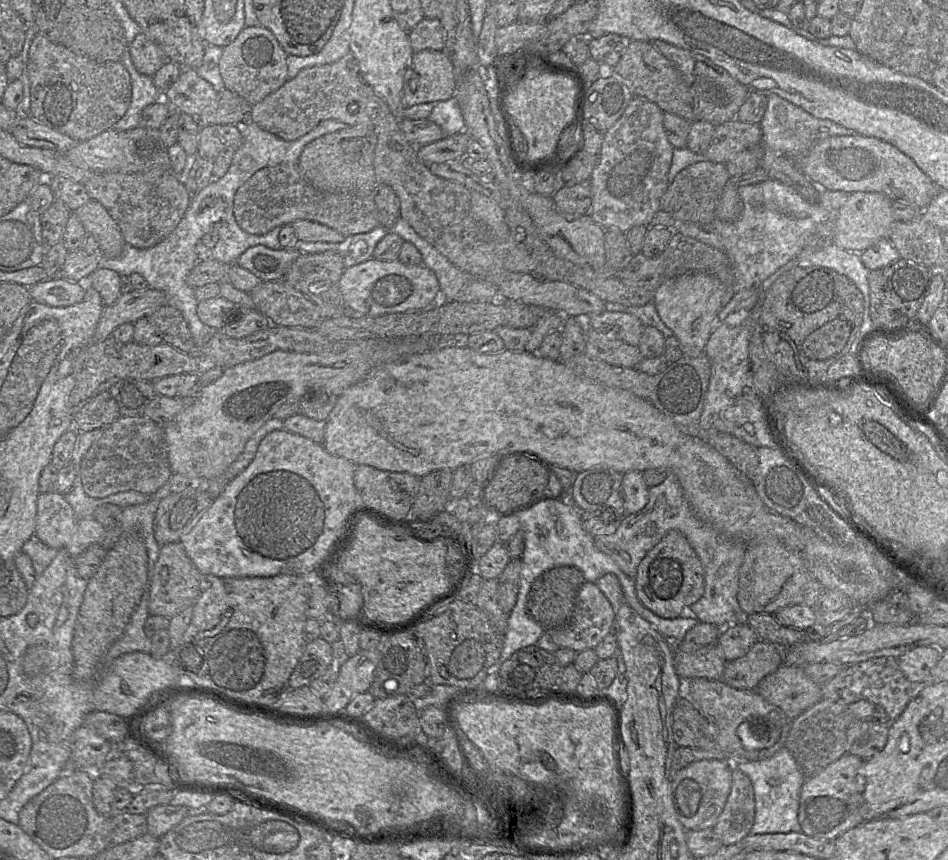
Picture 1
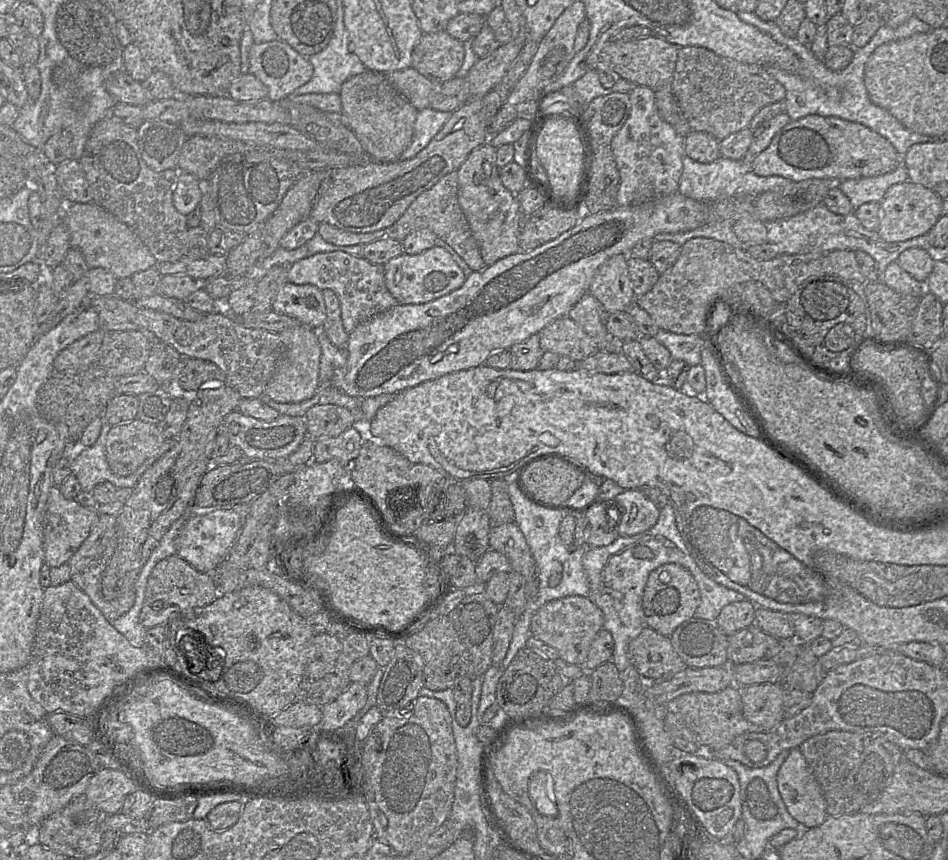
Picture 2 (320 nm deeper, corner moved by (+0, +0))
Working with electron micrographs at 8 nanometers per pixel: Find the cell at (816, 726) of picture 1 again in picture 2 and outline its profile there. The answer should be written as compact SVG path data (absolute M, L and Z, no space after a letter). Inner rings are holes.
M829 731L805 740L799 750L820 785L826 802L827 816L858 813L863 807L877 800L890 783L895 768L904 759L904 751L877 732Z

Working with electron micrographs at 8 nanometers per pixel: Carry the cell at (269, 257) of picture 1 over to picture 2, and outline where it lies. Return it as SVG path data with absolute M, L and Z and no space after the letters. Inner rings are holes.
M343 251L323 252L299 260L287 269L288 282L297 285L312 284L320 290L331 289L335 292L340 301L343 326L348 333L398 303L386 287L384 265L373 264L364 257Z

